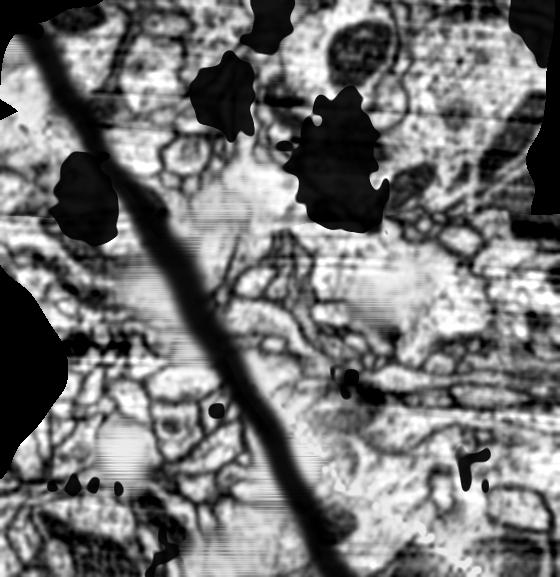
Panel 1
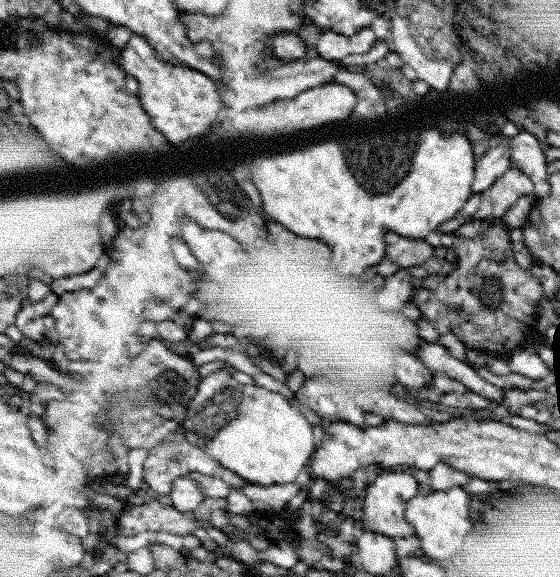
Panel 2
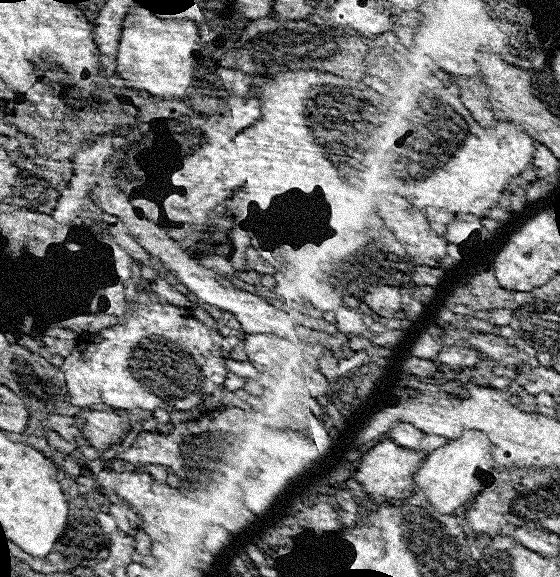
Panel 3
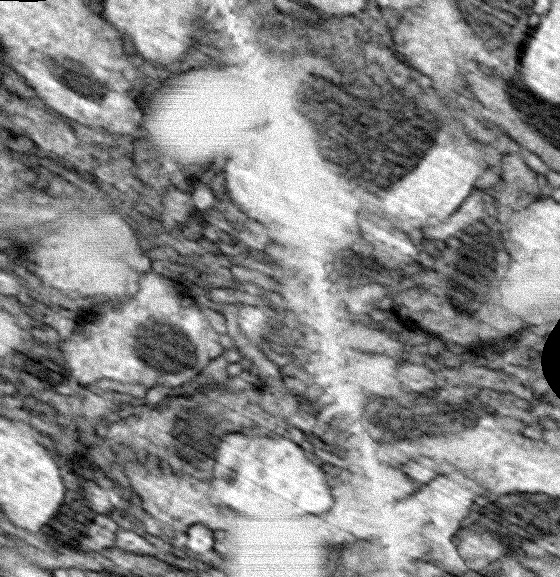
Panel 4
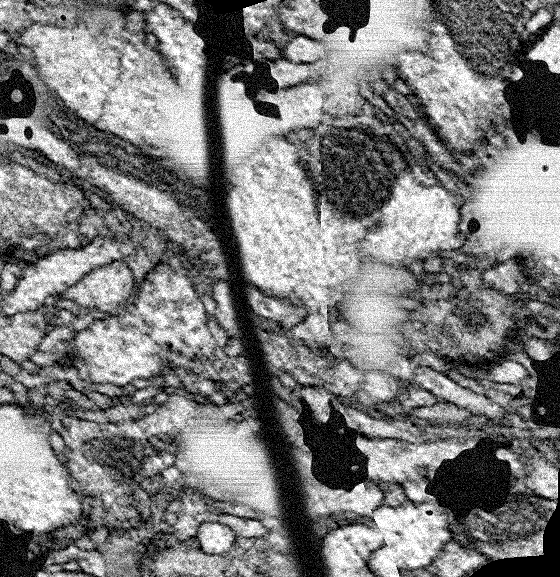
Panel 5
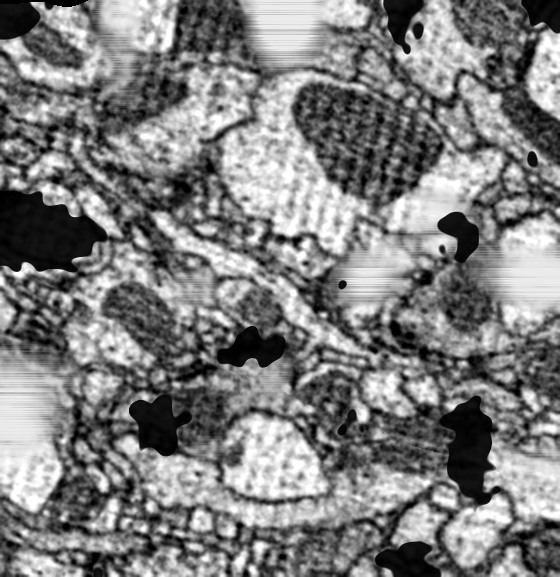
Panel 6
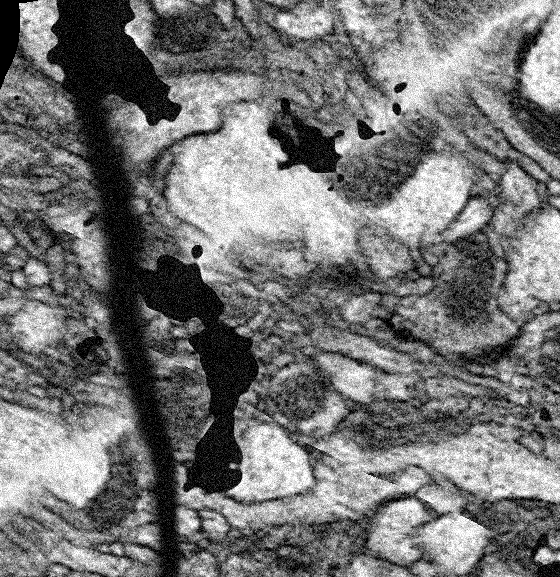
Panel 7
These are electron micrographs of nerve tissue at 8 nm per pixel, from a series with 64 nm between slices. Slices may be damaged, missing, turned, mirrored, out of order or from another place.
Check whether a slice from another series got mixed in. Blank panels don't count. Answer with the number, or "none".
1

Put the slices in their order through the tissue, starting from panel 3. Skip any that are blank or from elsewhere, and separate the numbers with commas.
3, 6, 4, 7, 2, 5

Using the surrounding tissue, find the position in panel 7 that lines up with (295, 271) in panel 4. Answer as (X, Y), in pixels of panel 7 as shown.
(267, 260)

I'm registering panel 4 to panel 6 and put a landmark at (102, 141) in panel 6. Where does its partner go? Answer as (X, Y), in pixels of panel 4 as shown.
(128, 171)

